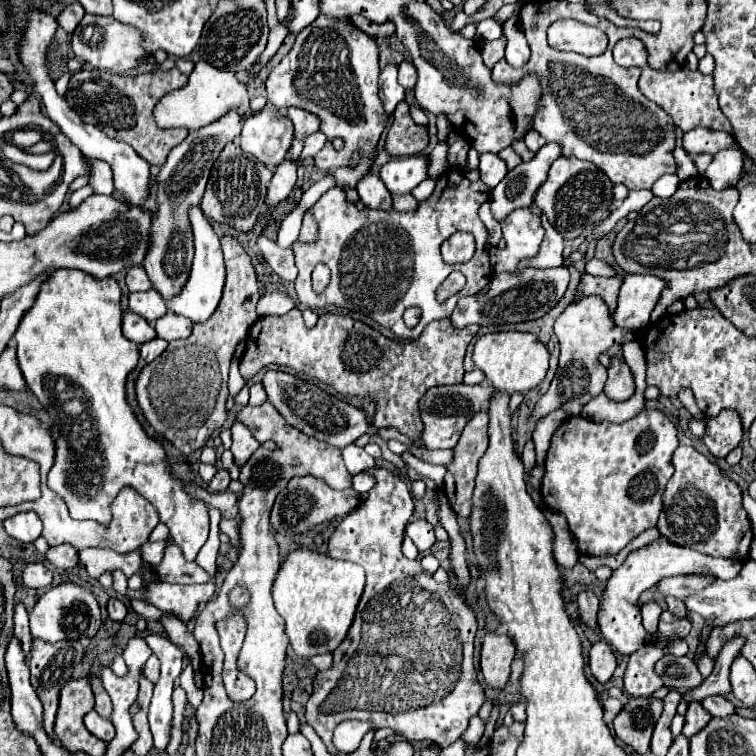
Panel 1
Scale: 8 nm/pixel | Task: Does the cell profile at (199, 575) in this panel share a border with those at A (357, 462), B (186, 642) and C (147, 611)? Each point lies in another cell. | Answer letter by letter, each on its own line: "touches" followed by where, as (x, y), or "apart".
A: apart
B: apart
C: apart

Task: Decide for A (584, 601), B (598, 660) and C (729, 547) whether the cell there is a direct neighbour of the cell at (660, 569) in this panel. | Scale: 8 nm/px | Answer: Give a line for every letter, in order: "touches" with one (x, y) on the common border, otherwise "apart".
A: touches (598, 612)
B: touches (609, 644)
C: touches (698, 550)

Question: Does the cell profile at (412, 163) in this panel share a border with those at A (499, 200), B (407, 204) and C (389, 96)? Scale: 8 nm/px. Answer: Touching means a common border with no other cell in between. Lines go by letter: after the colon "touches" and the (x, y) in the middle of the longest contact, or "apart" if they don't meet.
A: apart
B: touches (400, 195)
C: apart

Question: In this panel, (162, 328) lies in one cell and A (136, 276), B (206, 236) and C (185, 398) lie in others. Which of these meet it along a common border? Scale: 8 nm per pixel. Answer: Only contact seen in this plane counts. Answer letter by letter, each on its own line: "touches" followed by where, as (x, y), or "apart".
A: apart
B: touches (181, 315)
C: touches (186, 338)

